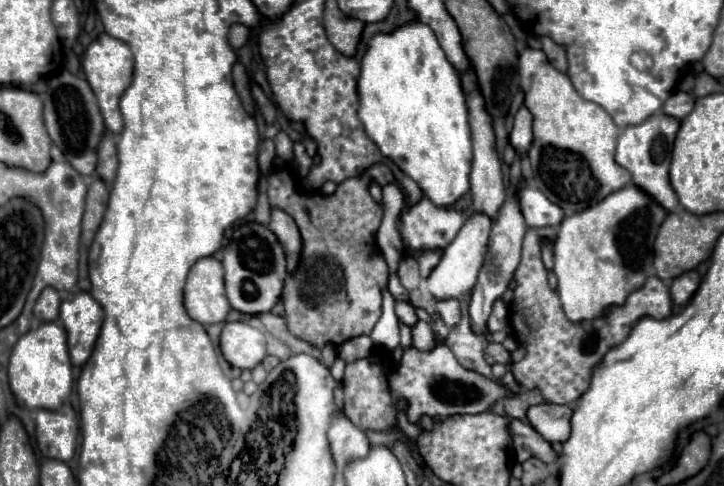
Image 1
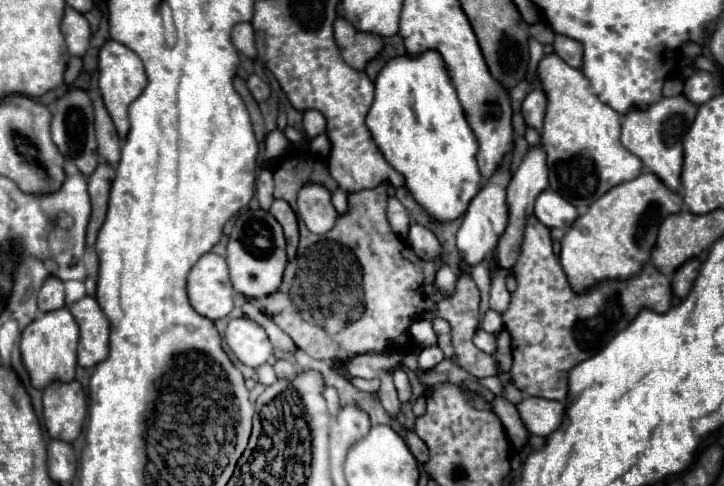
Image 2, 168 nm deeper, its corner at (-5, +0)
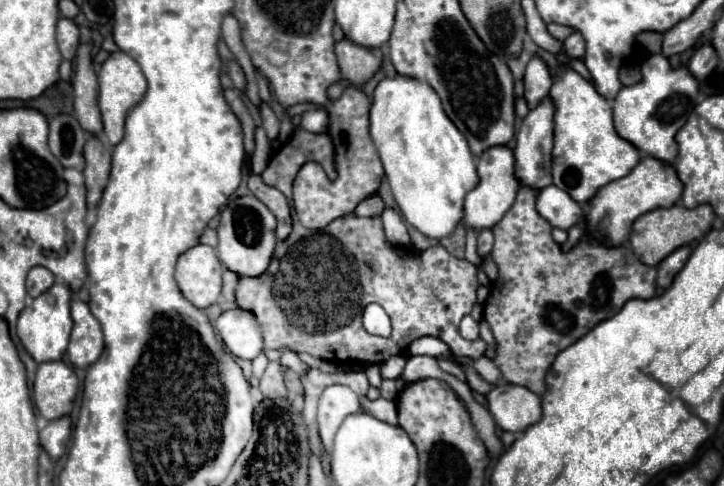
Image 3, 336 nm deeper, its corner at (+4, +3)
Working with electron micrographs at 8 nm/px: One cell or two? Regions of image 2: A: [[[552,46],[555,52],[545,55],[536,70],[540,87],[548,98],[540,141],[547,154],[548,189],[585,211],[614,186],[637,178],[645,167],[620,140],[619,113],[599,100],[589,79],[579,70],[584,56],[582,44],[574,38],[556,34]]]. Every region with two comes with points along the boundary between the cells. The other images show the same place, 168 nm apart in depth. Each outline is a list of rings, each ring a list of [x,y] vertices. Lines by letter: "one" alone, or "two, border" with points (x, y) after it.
A: two, border (553, 53), (556, 53), (566, 63), (578, 68)

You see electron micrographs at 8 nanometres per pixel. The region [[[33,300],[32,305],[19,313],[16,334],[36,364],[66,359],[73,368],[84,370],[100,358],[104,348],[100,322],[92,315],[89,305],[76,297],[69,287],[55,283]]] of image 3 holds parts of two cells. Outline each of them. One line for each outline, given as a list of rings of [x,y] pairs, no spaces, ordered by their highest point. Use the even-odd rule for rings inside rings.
[[[55,283],[48,291],[33,299],[32,305],[19,313],[16,334],[36,364],[66,359],[69,338],[73,329],[70,303],[74,296],[69,287]]]
[[[74,296],[70,303],[73,329],[69,338],[66,361],[73,368],[87,369],[103,353],[104,338],[100,322],[92,315],[89,305]]]

